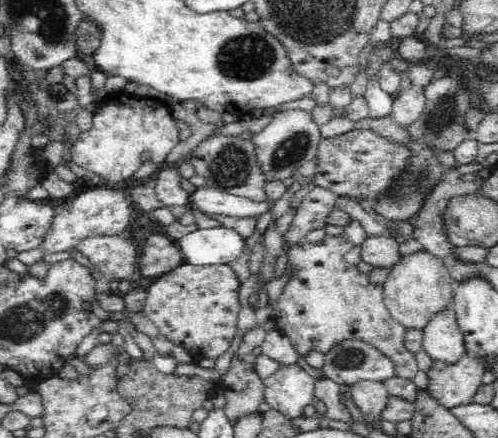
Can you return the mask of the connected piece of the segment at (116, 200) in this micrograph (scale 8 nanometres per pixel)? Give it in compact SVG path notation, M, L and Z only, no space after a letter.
M92 185L86 192L76 194L74 200L68 202L69 207L67 209L61 208L67 204L65 200L49 199L48 202L55 208L56 213L53 228L38 248L16 254L17 260L25 266L31 267L34 262L38 262L46 254L67 251L70 247L76 247L79 240L90 235L112 236L122 234L130 224L130 215L133 211L130 209L130 201L126 200L126 194L122 192L121 188L104 188L101 185Z

